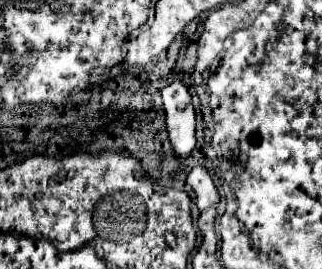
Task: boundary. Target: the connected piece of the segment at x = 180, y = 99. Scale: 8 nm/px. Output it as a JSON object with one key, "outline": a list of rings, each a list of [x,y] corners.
{"outline":[[[173,82],[161,90],[163,110],[167,116],[167,132],[175,156],[187,158],[195,148],[195,110],[191,96],[181,82]]]}

